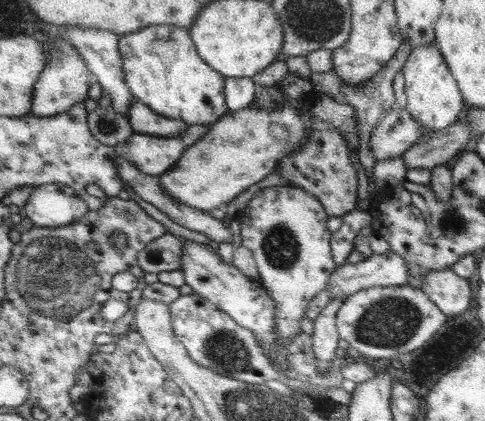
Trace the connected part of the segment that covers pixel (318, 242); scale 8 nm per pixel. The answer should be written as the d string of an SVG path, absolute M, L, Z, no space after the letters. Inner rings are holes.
M273 186L260 190L238 215L242 245L252 250L261 275L262 283L277 303L277 350L292 338L302 333L300 319L306 315L310 301L326 289L331 275L337 268L330 239L333 233L328 229L328 217L323 203L308 191L295 186Z

